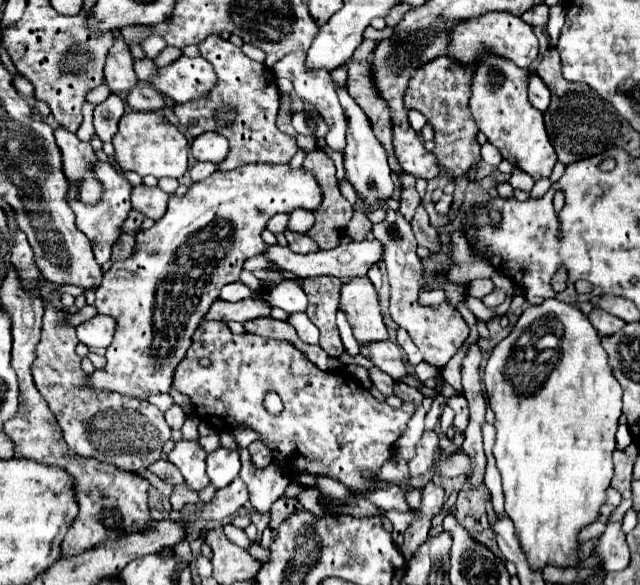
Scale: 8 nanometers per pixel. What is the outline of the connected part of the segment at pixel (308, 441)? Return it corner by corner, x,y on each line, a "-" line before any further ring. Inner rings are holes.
203,321
199,329
193,333
191,349
187,349
183,361
175,367
173,389
189,395
199,419
209,423
211,427
215,425
219,431
229,431
229,427
231,429
249,427
255,433
259,433
261,441
267,445
267,449
271,449
273,461
281,469
287,471
289,467
289,471
295,475
313,473
313,475
325,475
325,477
337,479
357,495
375,503
381,511
391,511
391,509
409,511
409,505
399,485
373,489
371,479
363,477
363,473
365,471
377,473
383,467
383,463
391,459
391,449
395,441
403,435
409,419
415,413
413,405
405,403
403,407
393,409
385,403
379,403
367,389
361,389
353,377
345,379
345,373
341,371
321,371
295,345
287,341
277,341
277,339
263,339
251,333
233,335
227,329
227,325
219,321
-
203,357
211,361
209,367
203,367
199,363
-
267,391
279,393
285,407
281,413
273,415
273,413
267,413
267,409
263,407
263,395

